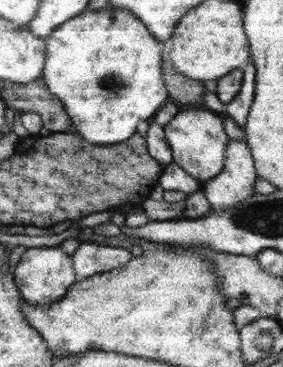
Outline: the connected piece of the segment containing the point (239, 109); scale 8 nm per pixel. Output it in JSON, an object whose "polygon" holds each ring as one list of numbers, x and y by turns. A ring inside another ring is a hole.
{"polygon":[[250,62,242,70,244,70,244,84,241,86,237,97,227,104,224,115,232,118,244,131,256,92,256,70,253,62]]}

